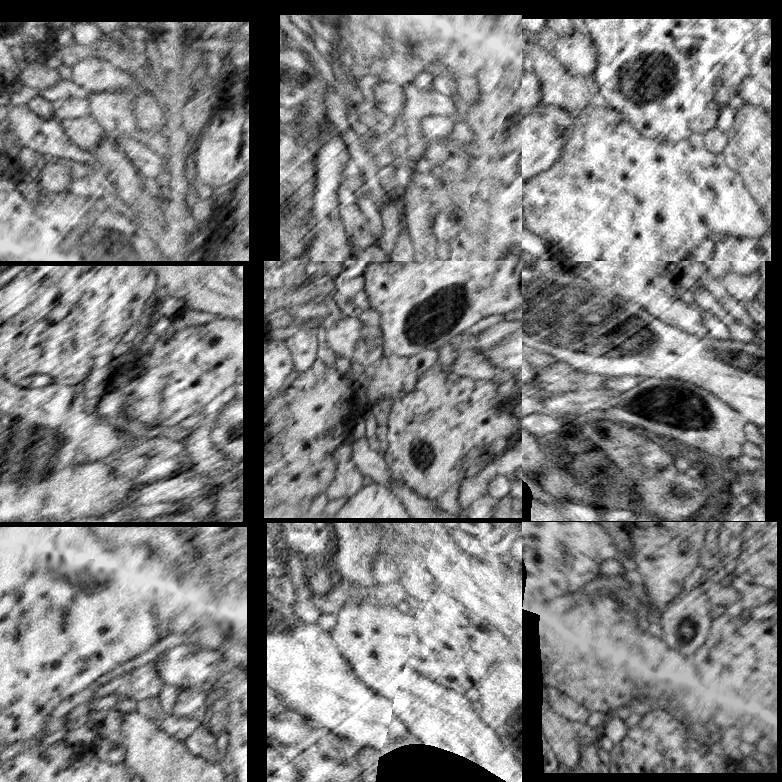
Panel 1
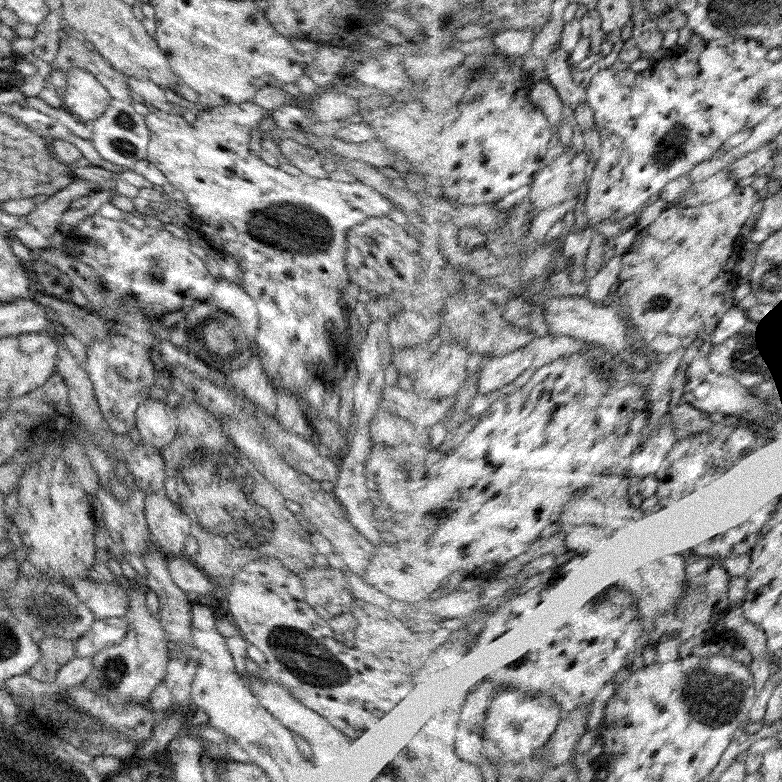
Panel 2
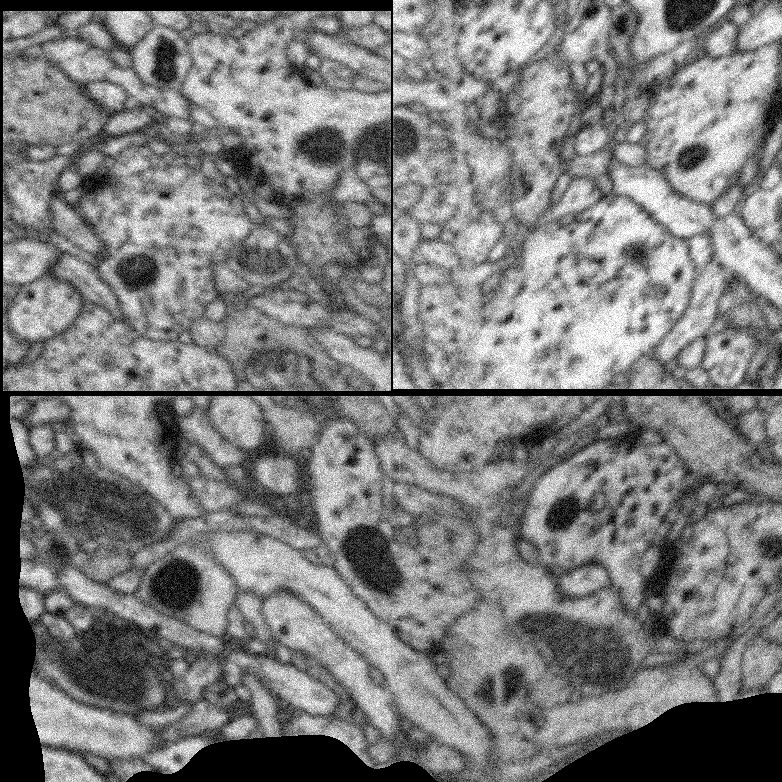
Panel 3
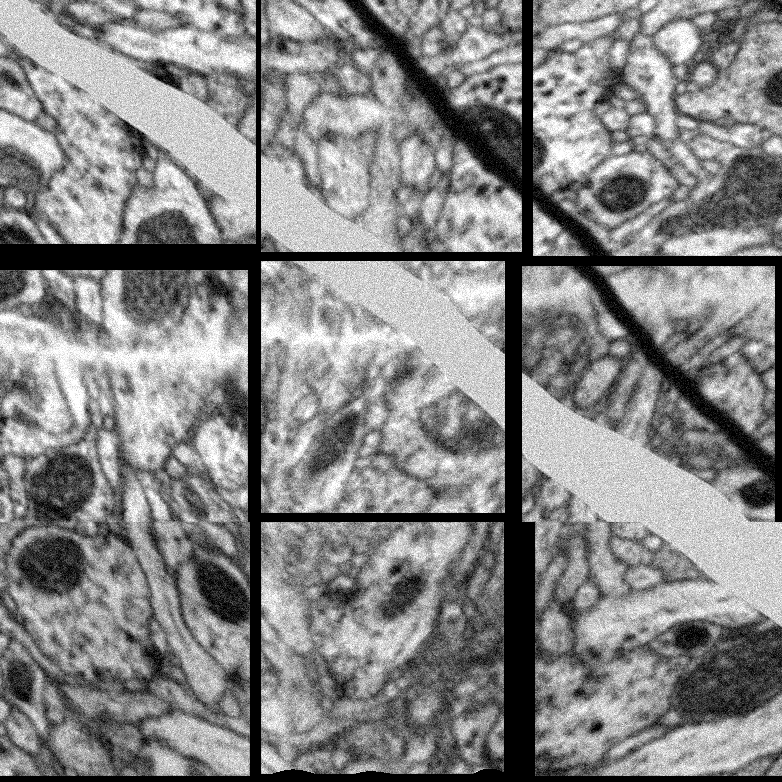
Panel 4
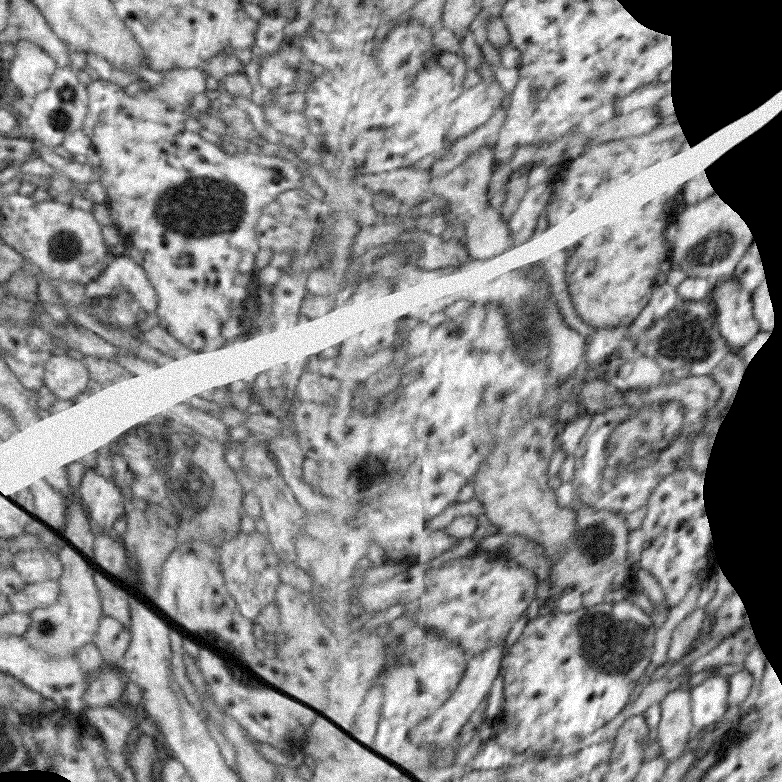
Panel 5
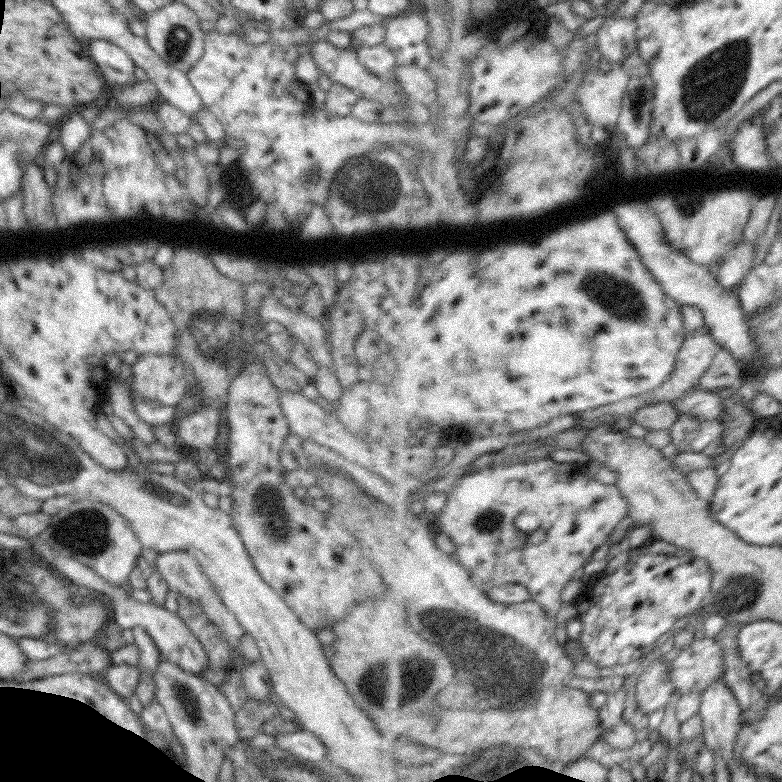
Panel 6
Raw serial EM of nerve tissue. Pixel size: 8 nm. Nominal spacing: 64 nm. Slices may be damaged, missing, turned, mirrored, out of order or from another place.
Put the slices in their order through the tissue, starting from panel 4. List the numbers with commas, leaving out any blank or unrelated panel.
4, 5, 2, 3, 6, 1

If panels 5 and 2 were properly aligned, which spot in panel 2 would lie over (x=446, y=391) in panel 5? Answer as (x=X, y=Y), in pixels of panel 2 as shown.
(x=519, y=453)

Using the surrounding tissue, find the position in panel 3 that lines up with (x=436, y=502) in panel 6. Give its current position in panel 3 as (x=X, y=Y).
(x=516, y=510)

